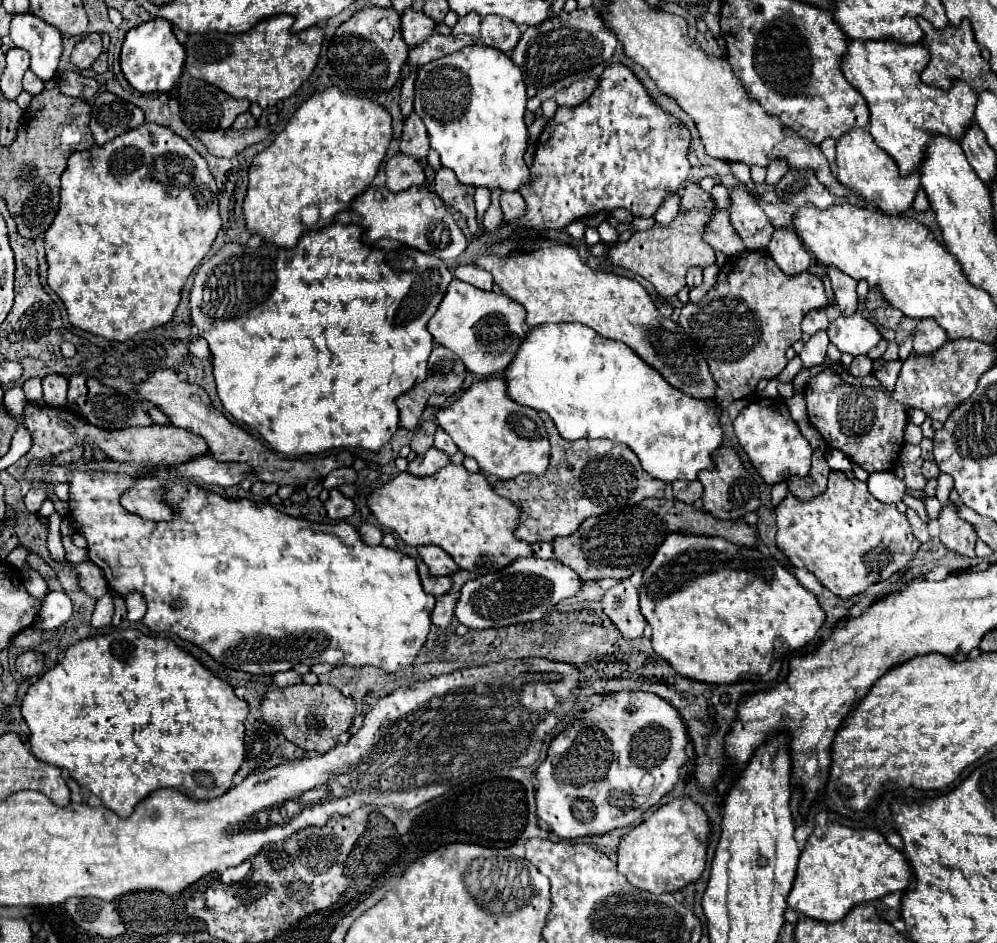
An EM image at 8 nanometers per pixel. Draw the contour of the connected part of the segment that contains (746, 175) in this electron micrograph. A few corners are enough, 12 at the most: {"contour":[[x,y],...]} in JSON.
{"contour":[[729,162],[735,177],[752,193],[757,190],[750,176],[750,167],[741,162]]}

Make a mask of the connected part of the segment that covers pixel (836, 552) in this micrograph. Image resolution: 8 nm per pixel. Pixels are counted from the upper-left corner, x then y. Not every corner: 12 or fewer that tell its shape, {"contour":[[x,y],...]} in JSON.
{"contour":[[832,471],[776,507],[776,541],[844,599],[920,549],[908,517]]}

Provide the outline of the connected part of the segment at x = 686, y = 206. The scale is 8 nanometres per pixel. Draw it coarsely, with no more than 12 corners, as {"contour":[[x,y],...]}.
{"contour":[[698,183],[678,191],[664,229],[636,231],[608,253],[662,297],[686,285],[688,267],[710,267],[702,239],[716,211]]}

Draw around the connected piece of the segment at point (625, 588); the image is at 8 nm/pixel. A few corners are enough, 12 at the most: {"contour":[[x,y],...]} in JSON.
{"contour":[[620,581],[602,599],[624,637],[644,635],[638,589]]}

